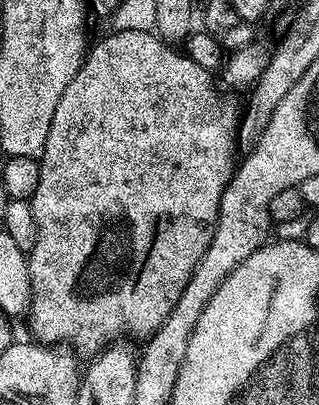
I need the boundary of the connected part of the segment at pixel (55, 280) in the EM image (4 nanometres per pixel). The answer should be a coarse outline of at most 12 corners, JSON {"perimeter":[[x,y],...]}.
{"perimeter":[[112,30],[38,157],[31,339],[143,342],[238,167],[213,73]]}

